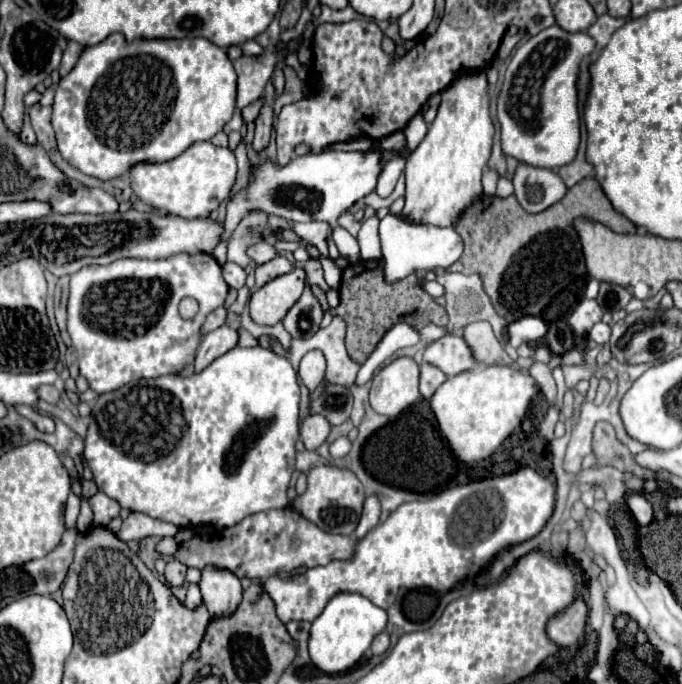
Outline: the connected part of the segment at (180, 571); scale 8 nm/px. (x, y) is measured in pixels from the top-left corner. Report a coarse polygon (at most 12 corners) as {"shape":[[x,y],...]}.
{"shape":[[170,559],[164,573],[170,587],[182,587],[186,569]]}

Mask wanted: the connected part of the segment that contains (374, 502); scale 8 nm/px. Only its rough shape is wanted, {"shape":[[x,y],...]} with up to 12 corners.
{"shape":[[366,497],[354,535],[362,539],[380,521],[378,497]]}

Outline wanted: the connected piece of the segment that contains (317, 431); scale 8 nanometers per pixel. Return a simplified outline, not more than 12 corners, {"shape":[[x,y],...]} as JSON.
{"shape":[[308,415],[300,439],[316,451],[328,437],[330,423],[322,415]]}

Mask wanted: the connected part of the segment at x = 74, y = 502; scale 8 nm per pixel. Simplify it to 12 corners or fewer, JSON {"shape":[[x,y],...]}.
{"shape":[[72,493],[66,503],[66,529],[76,525],[80,501]]}

